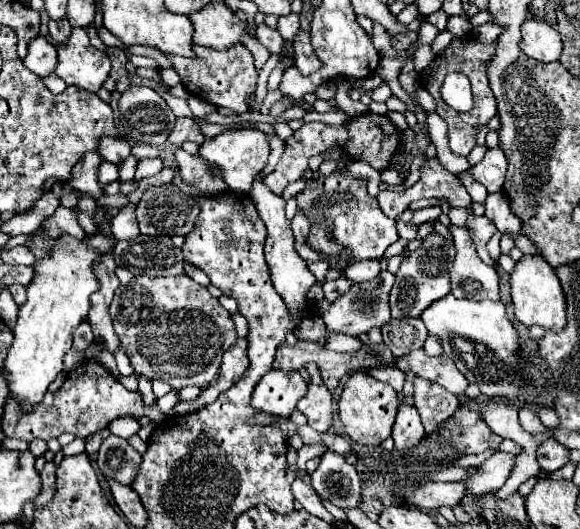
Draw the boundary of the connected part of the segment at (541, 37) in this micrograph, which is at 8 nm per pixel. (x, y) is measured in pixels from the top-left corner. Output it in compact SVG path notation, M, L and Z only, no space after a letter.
M524 21L520 48L527 57L539 63L553 63L561 57L561 35L544 21Z

